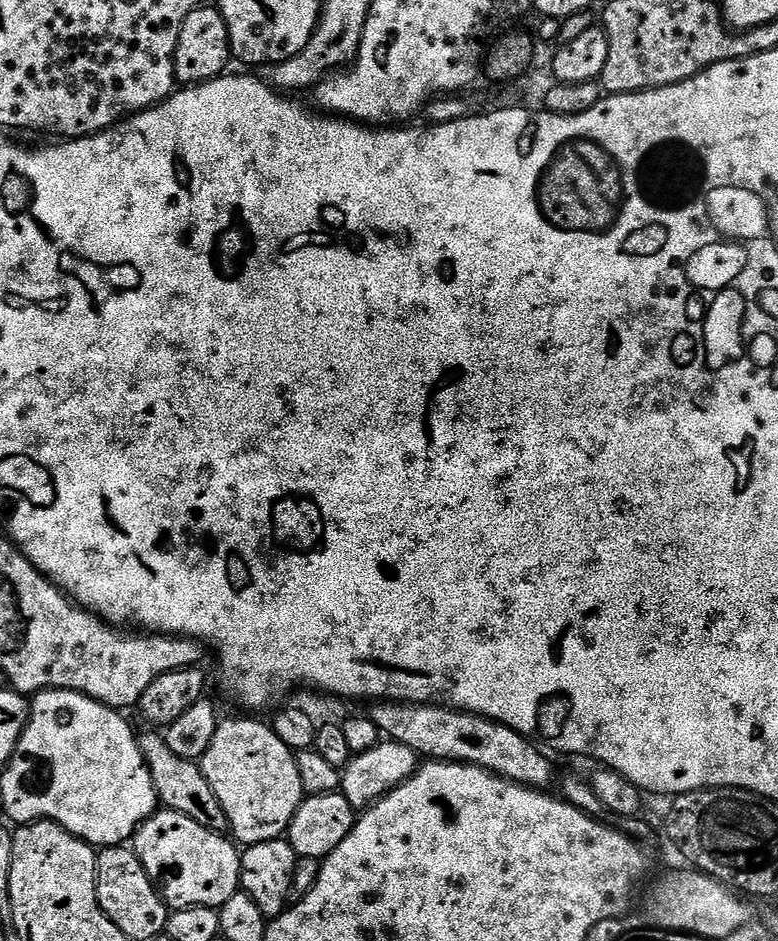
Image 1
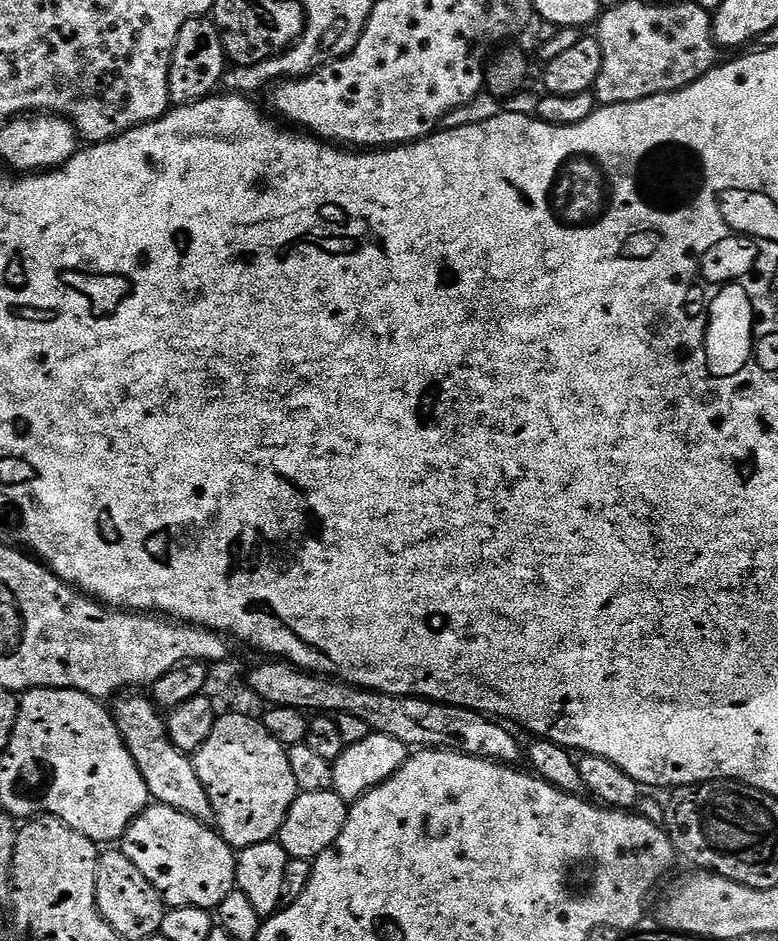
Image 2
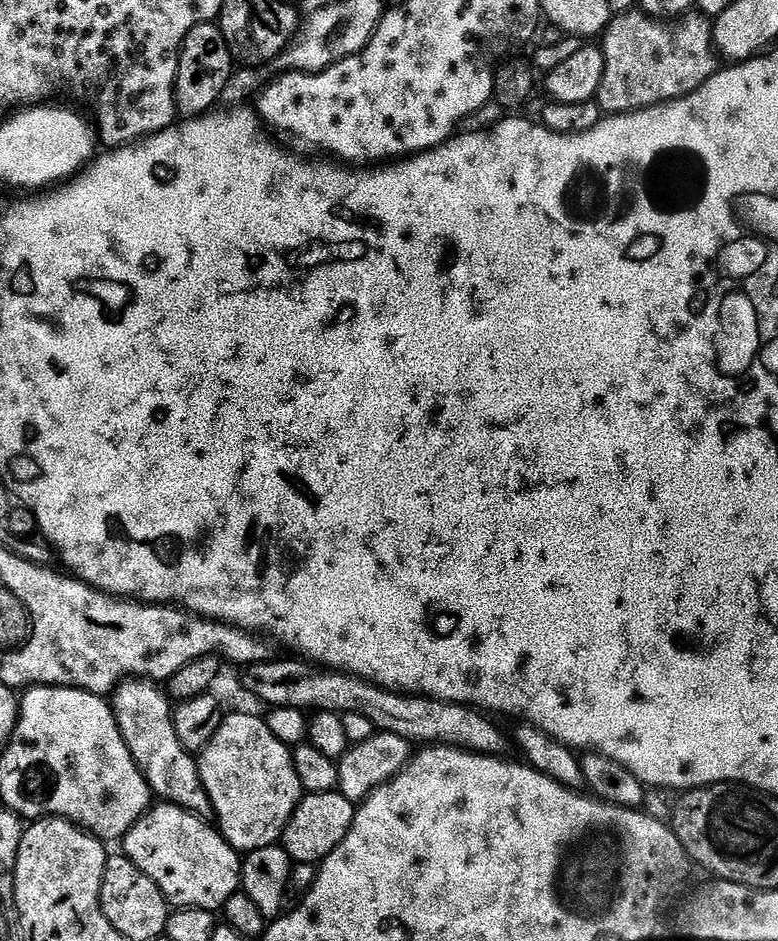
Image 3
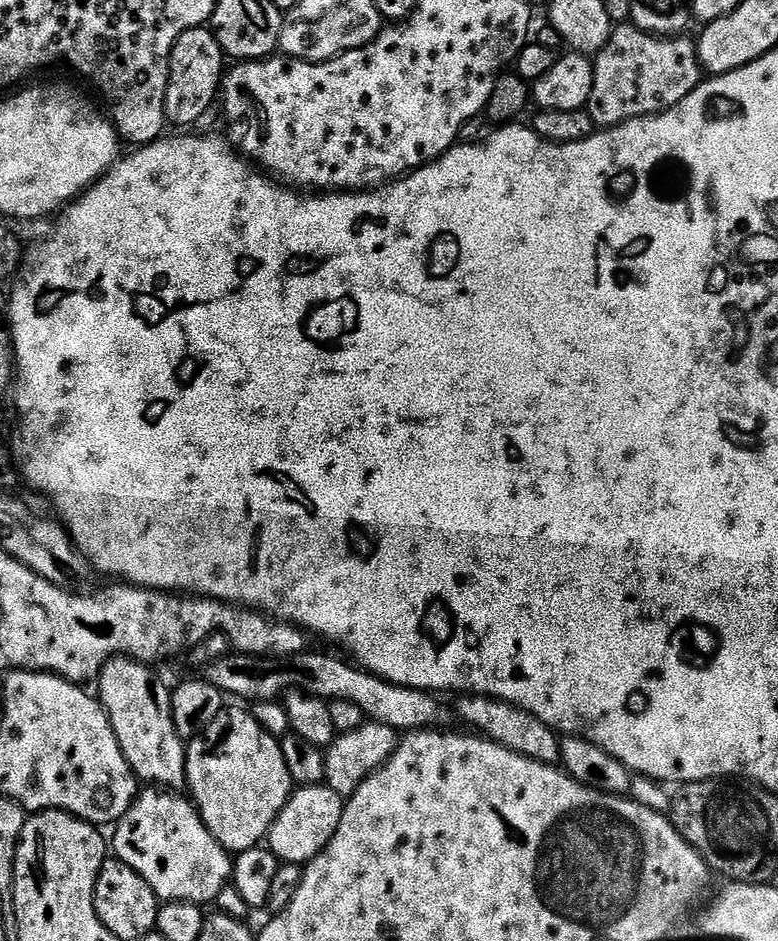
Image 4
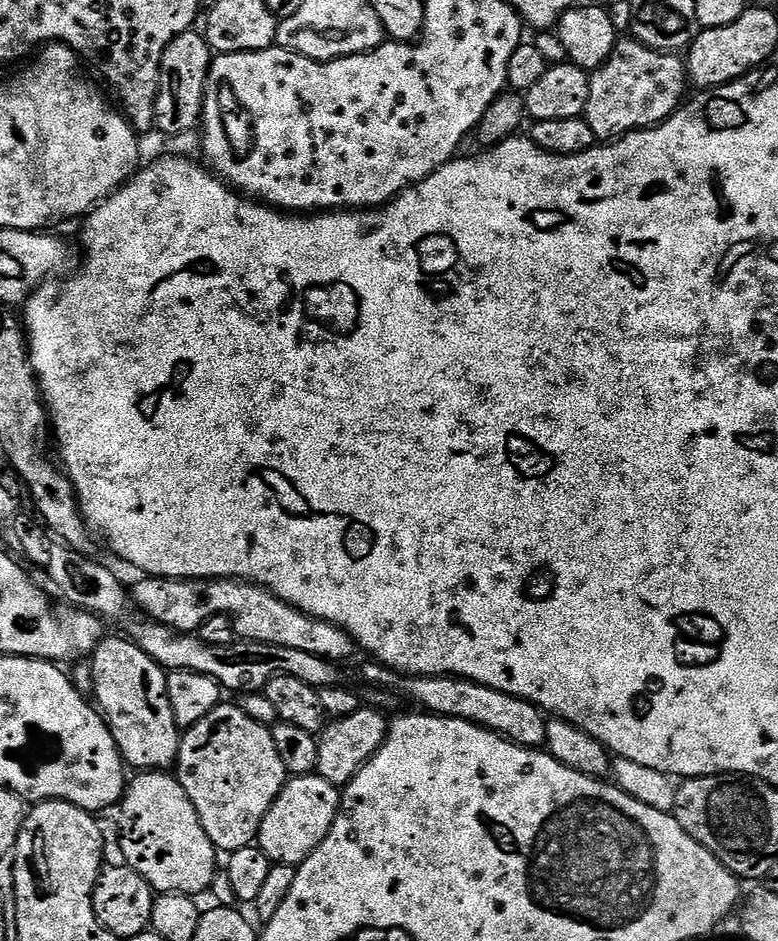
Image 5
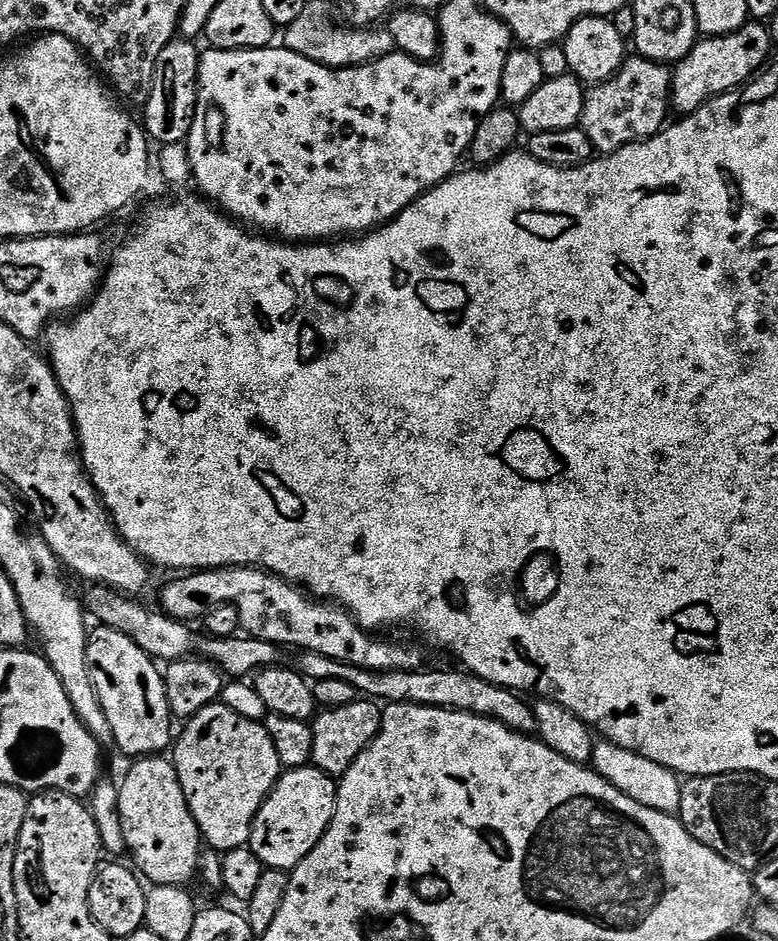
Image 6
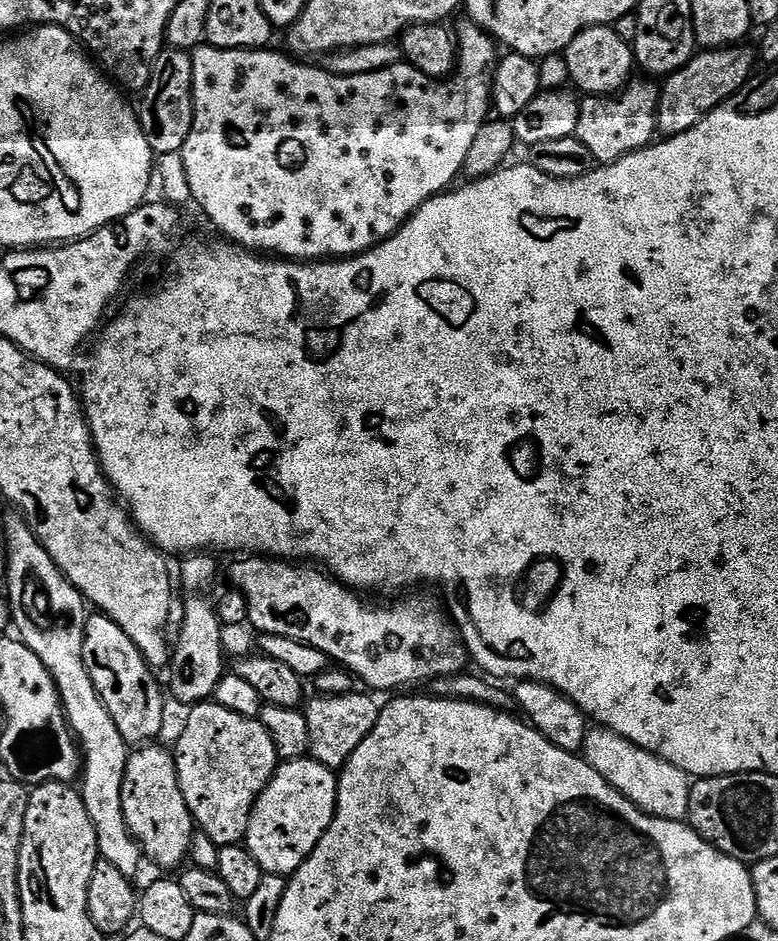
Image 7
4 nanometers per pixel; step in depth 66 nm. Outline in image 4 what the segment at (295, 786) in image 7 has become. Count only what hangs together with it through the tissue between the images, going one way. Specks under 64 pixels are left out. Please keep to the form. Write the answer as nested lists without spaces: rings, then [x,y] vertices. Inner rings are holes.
[[[315,784],[309,788],[297,787],[276,821],[272,823],[272,829],[266,837],[267,847],[283,863],[307,865],[334,838],[344,817],[345,803],[345,797],[337,789],[324,784]]]

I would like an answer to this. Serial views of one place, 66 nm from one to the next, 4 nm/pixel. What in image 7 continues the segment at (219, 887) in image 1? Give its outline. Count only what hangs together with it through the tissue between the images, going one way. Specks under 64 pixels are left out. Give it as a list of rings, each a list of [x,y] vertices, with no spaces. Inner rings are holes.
[[[152,742],[137,747],[129,755],[122,782],[122,814],[141,853],[160,868],[176,868],[189,859],[194,821],[186,806],[186,798],[182,798],[175,755],[158,745]]]

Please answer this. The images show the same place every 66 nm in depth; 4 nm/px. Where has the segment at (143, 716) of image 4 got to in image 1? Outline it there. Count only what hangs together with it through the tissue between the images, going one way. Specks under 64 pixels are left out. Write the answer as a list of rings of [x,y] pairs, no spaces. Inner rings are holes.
[[[148,730],[145,736],[141,735],[138,743],[140,753],[144,756],[144,764],[152,775],[159,803],[165,809],[186,814],[186,818],[194,818],[194,822],[213,832],[223,833],[228,828],[228,819],[224,816],[222,806],[214,798],[214,790],[210,790],[210,782],[206,782],[199,763],[178,758],[178,754],[171,753],[166,746],[163,735],[152,730]]]

